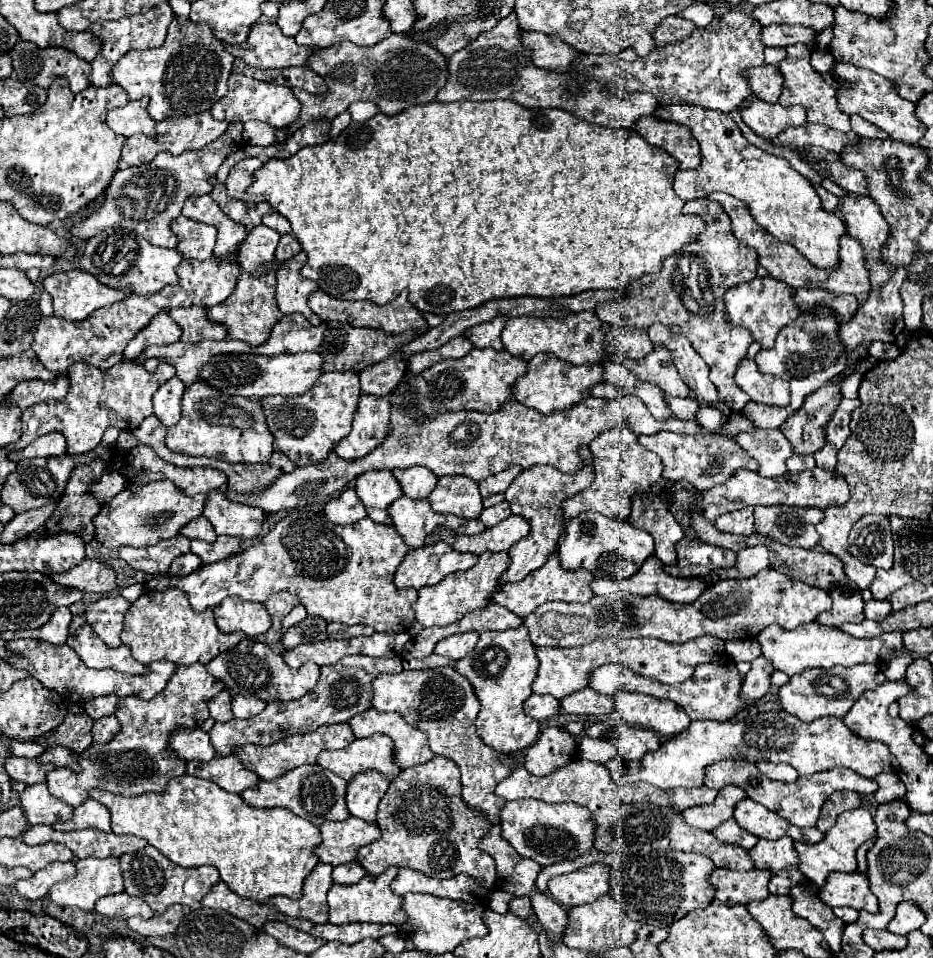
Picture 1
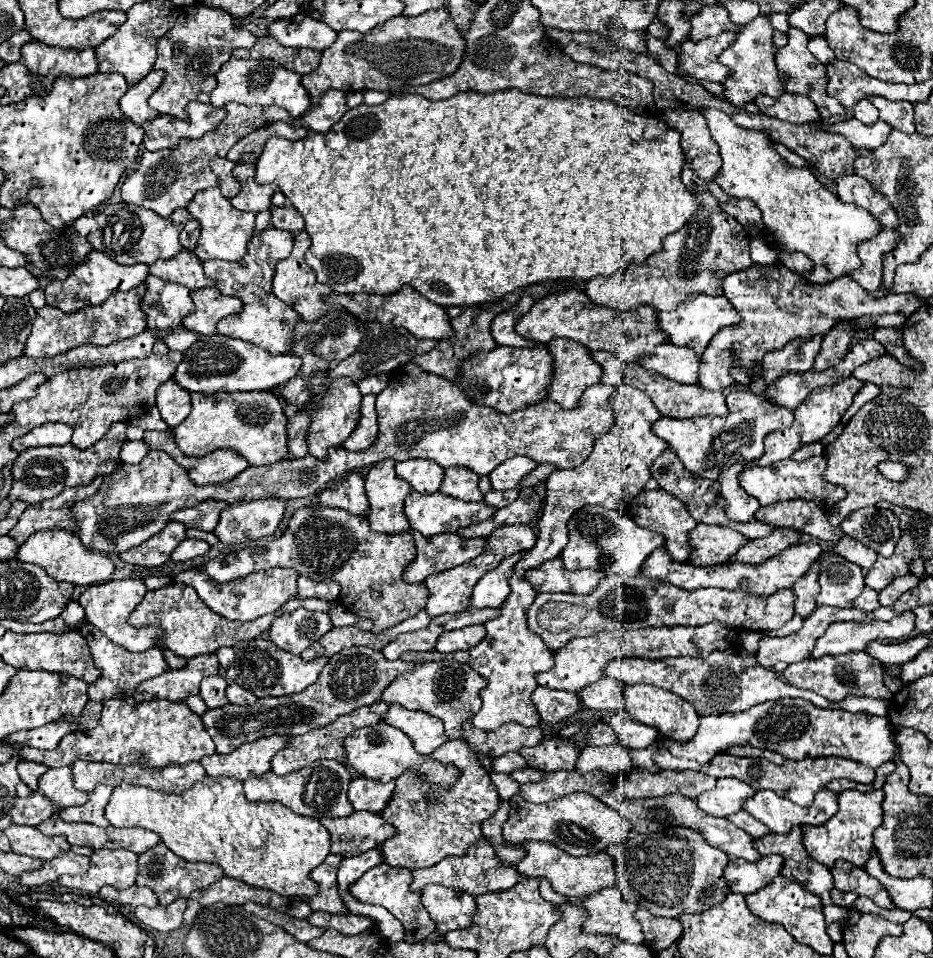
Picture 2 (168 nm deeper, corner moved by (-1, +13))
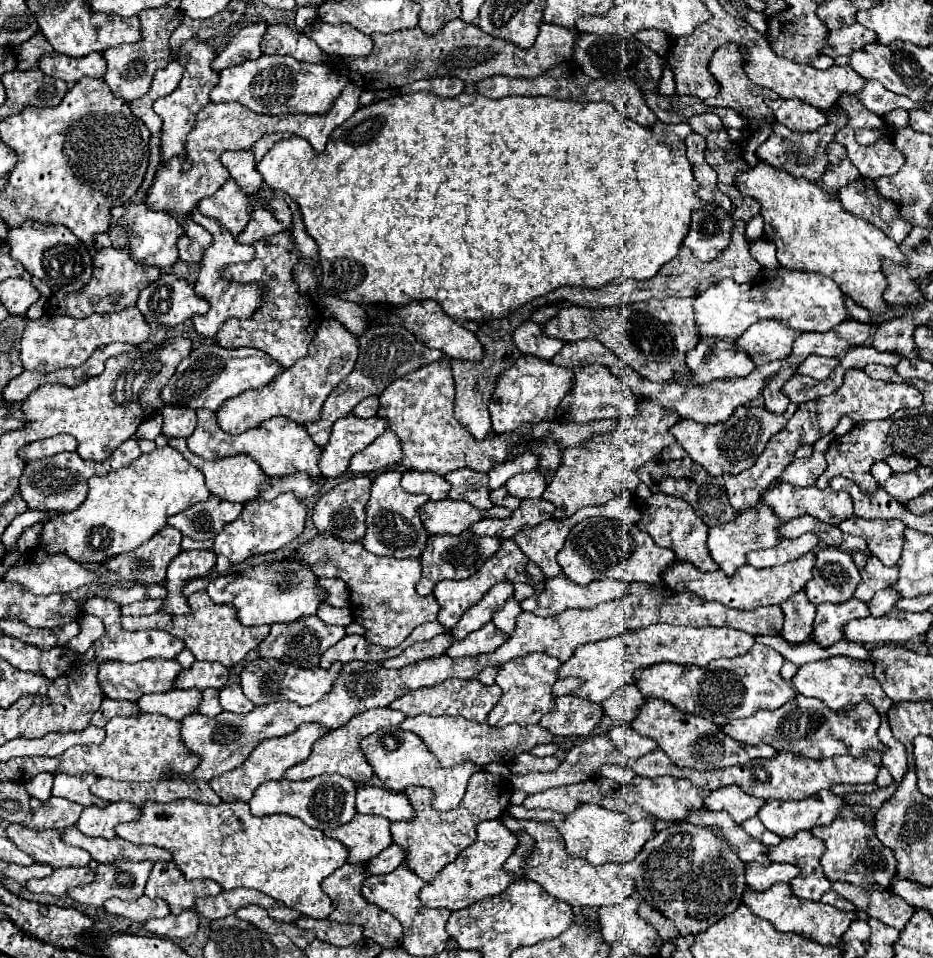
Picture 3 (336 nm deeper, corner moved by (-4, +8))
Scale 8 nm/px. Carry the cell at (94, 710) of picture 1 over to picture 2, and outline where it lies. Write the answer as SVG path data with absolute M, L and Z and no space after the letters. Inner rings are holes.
M85 624L79 632L89 642L95 666L101 670L101 676L93 684L89 684L89 698L91 700L109 700L109 698L127 698L127 696L133 696L135 688L143 680L159 676L165 670L169 670L169 666L167 666L167 662L163 658L163 650L161 648L151 648L147 652L129 652L129 650L125 650L125 648L115 646L113 642L109 642L105 638L105 634L101 634L101 630L95 628L93 624Z

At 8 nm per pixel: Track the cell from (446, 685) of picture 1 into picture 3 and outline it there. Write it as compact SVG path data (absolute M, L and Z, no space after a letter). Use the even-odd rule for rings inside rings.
M448 679L446 683L438 683L438 687L422 687L418 691L410 691L406 695L402 695L402 699L394 699L394 703L390 703L390 709L398 709L404 715L460 715L464 719L472 719L472 721L486 721L486 715L490 713L490 709L498 703L502 691L498 685L490 685L486 687L480 681L464 681L464 679Z

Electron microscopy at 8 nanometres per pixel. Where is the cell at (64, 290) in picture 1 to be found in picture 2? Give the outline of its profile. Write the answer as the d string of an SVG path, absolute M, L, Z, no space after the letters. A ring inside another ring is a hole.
M93 250L85 262L81 262L81 266L77 266L77 270L65 280L53 280L47 288L45 288L45 298L49 306L55 306L63 312L77 312L85 306L97 306L103 304L113 292L127 292L135 286L139 286L145 276L149 274L149 266L147 264L133 264L133 266L125 266L115 262L113 258L109 258L107 254Z

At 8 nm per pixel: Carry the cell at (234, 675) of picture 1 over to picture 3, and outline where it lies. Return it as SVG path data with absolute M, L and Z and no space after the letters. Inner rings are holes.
M254 659L250 663L244 665L244 669L240 671L240 685L244 695L254 703L254 705L268 705L272 701L294 701L298 705L312 705L316 701L320 701L330 689L332 683L338 675L338 671L342 669L342 663L334 663L330 669L322 669L322 667L312 667L312 669L300 669L288 663L282 663L278 659Z

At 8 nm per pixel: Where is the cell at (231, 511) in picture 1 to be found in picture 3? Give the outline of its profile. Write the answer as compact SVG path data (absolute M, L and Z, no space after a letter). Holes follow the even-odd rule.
M282 493L276 499L262 501L262 503L248 501L244 505L244 511L238 515L238 519L228 523L220 531L220 535L216 535L216 539L214 539L216 569L226 571L230 565L240 563L256 553L270 553L270 551L284 547L286 543L290 543L292 539L296 539L302 533L304 519L306 519L306 509L304 509L302 501L298 501L290 493Z

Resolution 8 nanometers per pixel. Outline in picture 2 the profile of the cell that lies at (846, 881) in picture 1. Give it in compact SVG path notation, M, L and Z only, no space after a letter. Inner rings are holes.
M837 862L831 868L831 874L833 874L837 890L867 896L879 908L895 908L895 904L891 902L891 896L887 894L887 890L879 884L879 880L869 876L865 870L859 870L859 868L851 866L849 862Z

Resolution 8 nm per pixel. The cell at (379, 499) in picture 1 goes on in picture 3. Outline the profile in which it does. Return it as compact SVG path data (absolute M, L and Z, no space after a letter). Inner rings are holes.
M396 469L380 473L372 483L370 501L366 507L368 529L366 529L366 535L362 539L362 545L374 555L388 555L388 557L398 557L398 559L420 557L420 553L426 545L428 533L426 533L416 511L426 501L428 501L426 495L406 493L400 487L400 473Z

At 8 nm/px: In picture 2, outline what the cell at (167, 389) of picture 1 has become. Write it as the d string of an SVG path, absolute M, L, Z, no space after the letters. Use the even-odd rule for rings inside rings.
M167 380L157 390L157 408L161 418L167 422L169 428L179 426L191 412L191 396L187 390L179 390L175 382Z

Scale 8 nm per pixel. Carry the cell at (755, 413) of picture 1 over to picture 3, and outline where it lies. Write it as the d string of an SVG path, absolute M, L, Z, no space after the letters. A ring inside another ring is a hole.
M742 405L732 413L732 417L726 423L702 425L692 419L680 419L674 427L670 427L670 433L686 449L694 463L702 465L710 475L720 477L726 473L738 475L740 471L750 469L756 463L758 455L762 455L768 439L782 431L786 423L788 419L784 415L774 415L772 411L766 411L766 407Z

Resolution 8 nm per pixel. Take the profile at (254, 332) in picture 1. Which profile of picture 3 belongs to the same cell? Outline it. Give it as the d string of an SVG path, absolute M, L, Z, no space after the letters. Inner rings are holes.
M286 229L270 239L260 239L252 247L256 249L254 259L248 263L226 265L222 269L222 279L236 281L240 285L256 283L258 287L262 287L262 305L248 319L232 318L226 321L220 327L216 341L218 345L228 349L256 347L260 351L266 351L286 369L306 355L306 347L314 339L322 317L316 313L312 303L298 293L296 285L292 283L292 267L298 263L298 255L294 255L294 243L290 243L290 231Z

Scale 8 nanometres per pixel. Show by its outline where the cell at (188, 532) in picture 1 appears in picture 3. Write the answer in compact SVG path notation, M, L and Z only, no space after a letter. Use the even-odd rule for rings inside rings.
M210 495L208 501L196 503L190 509L172 515L168 519L168 525L182 531L182 535L194 541L206 541L206 539L214 539L226 523L234 521L240 515L242 509L244 505L240 503L222 501L216 495Z

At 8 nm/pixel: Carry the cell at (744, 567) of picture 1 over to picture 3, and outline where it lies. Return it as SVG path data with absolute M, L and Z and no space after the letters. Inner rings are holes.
M806 533L798 539L782 539L776 547L764 549L764 551L750 551L750 555L746 555L748 565L752 567L774 567L774 565L784 565L790 563L794 559L798 559L800 555L812 551L818 543L818 537L812 533Z

